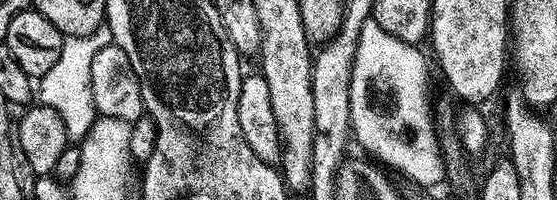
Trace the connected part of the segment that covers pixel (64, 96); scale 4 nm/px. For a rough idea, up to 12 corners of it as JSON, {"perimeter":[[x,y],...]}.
{"perimeter":[[100,33],[66,38],[38,81],[38,103],[59,112],[68,141],[96,122],[91,64]]}

